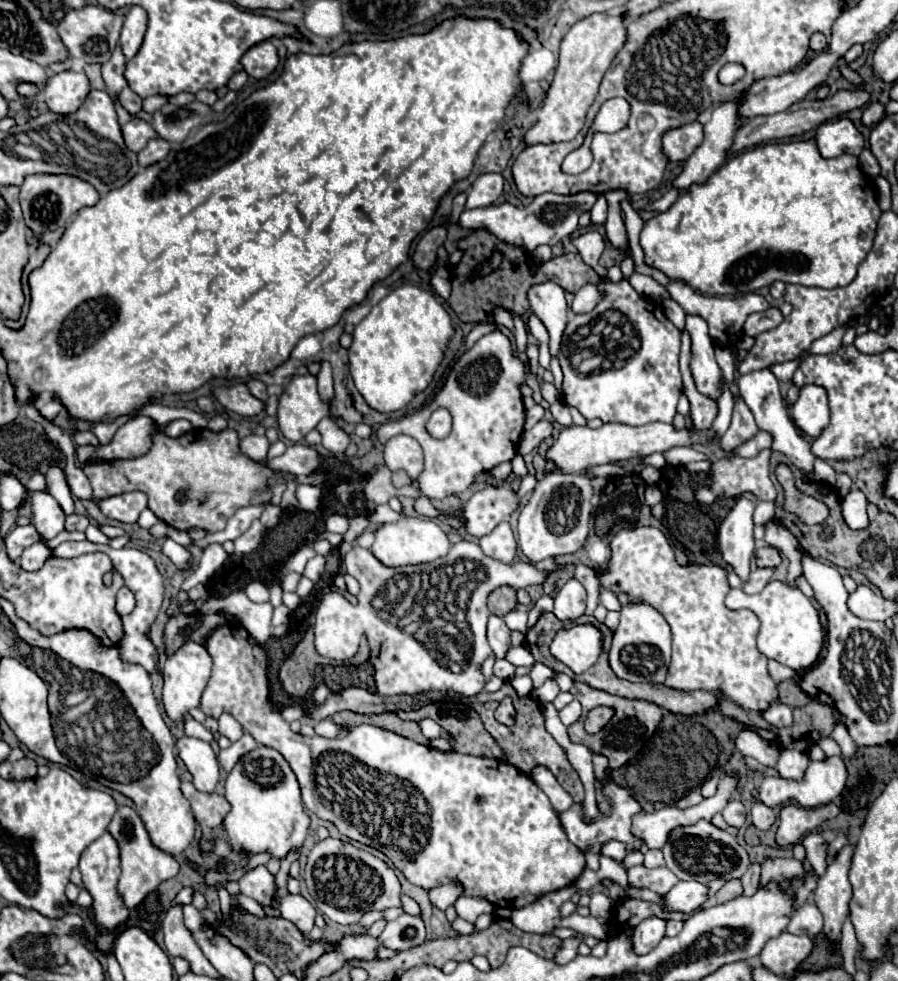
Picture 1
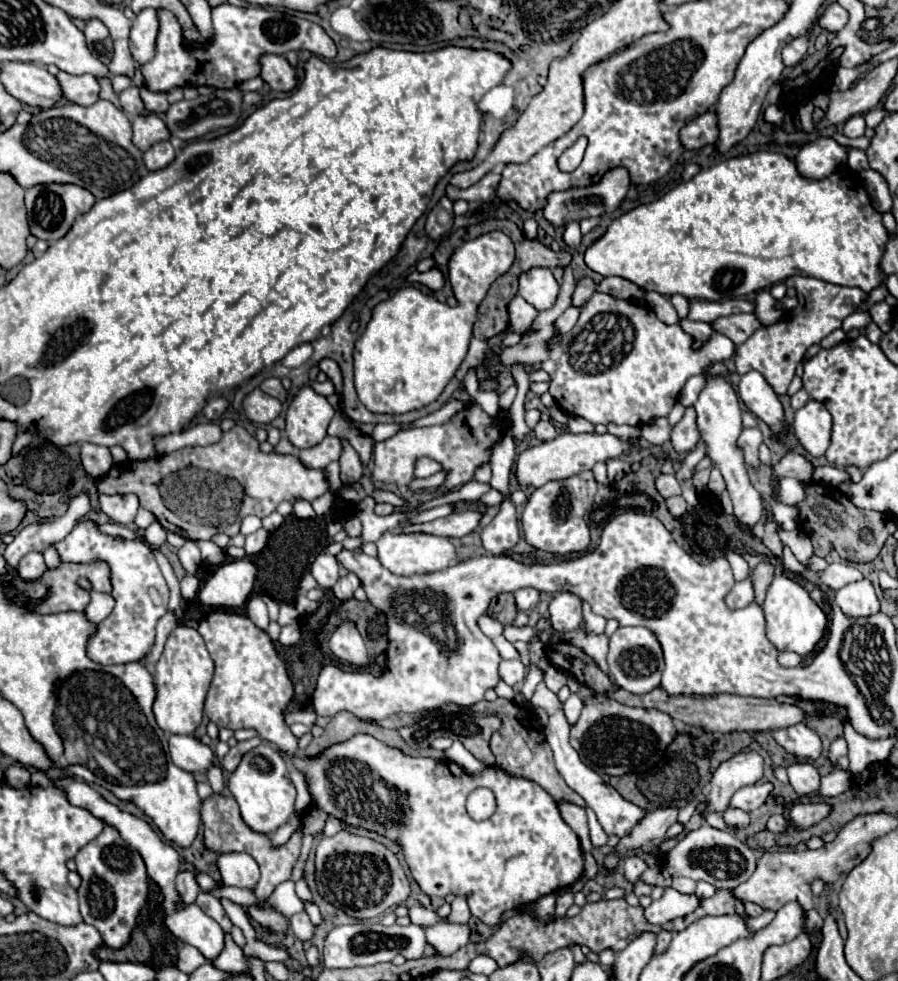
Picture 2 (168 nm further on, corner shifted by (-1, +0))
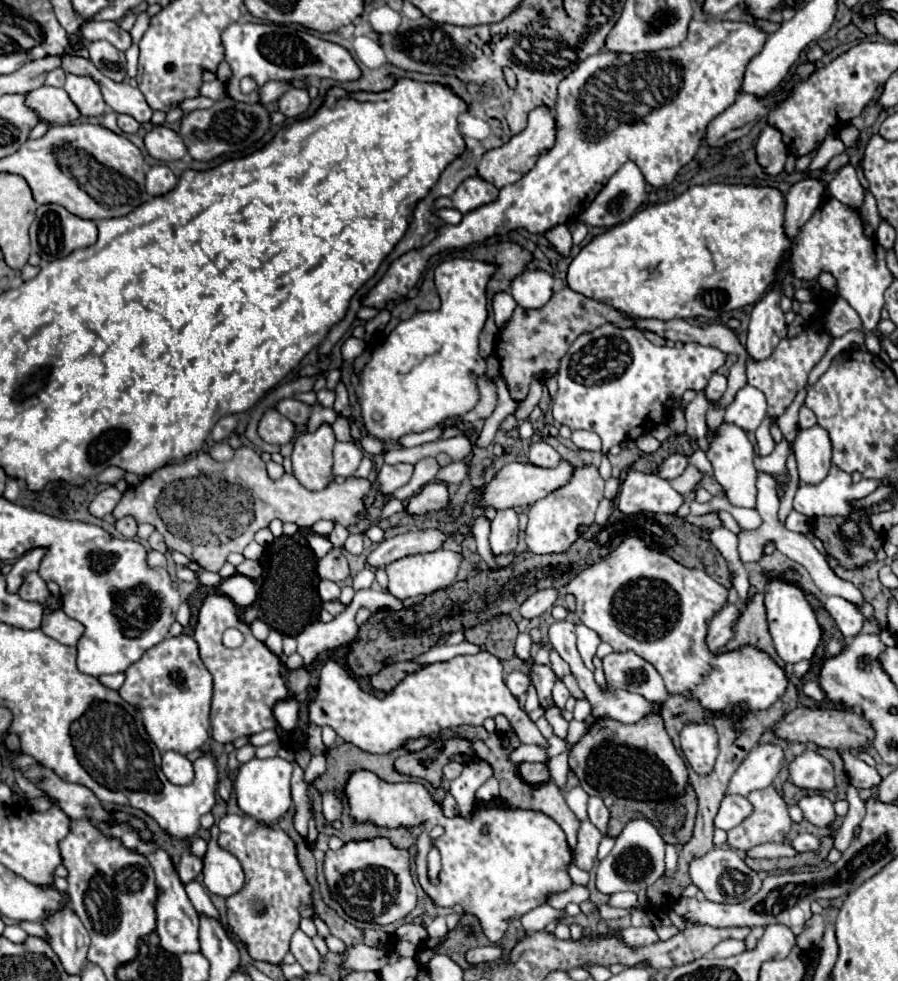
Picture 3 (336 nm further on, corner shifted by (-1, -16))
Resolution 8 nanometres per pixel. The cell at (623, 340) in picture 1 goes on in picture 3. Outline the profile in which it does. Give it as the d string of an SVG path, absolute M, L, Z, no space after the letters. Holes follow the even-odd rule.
M605 324L605 326L601 326L601 328L597 328L597 330L589 332L589 334L581 334L581 336L571 344L569 352L561 358L561 366L559 366L559 374L557 374L559 392L557 392L555 400L553 400L551 412L553 412L555 422L565 424L565 426L569 426L571 430L593 430L593 432L597 432L597 434L601 436L601 440L603 440L603 454L605 454L605 452L609 452L615 444L619 444L619 442L623 442L623 440L637 440L637 438L639 438L641 434L645 434L645 430L649 430L653 424L661 424L661 422L665 420L665 414L667 414L667 412L665 412L665 402L667 402L667 398L669 398L669 396L681 398L683 392L689 390L689 388L691 388L691 390L697 390L697 392L703 390L703 388L707 386L711 374L715 374L717 368L723 366L723 362L725 362L725 354L723 354L721 350L713 348L713 346L703 346L703 344L685 344L683 348L655 346L655 344L651 344L639 330L633 330L633 328L621 330L621 328L615 328L613 324Z

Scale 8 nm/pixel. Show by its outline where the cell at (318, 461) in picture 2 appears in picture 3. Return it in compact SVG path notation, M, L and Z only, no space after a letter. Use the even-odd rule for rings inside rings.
M337 442L333 448L333 474L351 476L363 458L363 450L355 442Z

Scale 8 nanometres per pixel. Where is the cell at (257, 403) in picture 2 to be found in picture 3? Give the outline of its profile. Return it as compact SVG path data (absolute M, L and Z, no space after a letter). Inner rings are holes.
M267 410L265 416L261 418L259 424L259 436L269 442L269 444L289 444L295 438L295 424L291 420L287 420L283 414L279 414L277 410Z

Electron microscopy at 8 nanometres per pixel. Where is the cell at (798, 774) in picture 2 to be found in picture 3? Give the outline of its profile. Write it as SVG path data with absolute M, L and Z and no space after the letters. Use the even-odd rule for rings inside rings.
M821 794L805 796L799 802L799 808L803 810L805 820L809 820L813 826L819 826L819 828L831 826L835 822L835 816L837 816L835 810L833 810L833 804Z

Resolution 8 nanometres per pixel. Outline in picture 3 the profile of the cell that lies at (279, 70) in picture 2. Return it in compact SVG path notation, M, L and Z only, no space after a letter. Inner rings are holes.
M293 88L293 90L285 92L285 96L281 96L281 100L279 100L279 110L287 118L297 118L299 114L307 112L309 106L311 106L311 98L309 98L307 90L303 90L303 88Z

